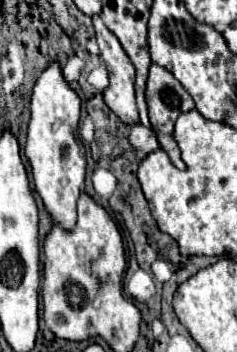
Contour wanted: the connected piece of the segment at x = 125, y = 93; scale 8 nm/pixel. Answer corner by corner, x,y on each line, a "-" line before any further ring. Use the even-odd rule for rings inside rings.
100,16
92,18
96,28
96,38
100,46
100,56
110,72
110,86
104,90
104,102
108,108
128,126
138,124
138,106
134,98
134,64
122,50
122,44
104,26

